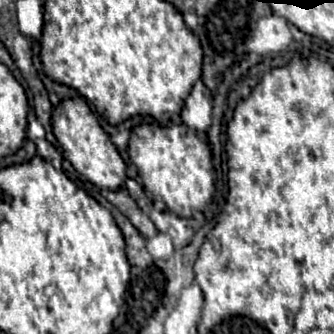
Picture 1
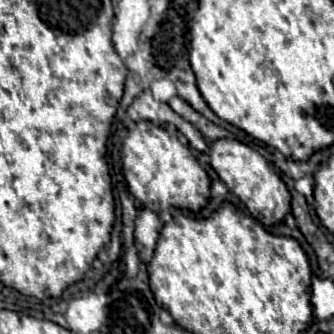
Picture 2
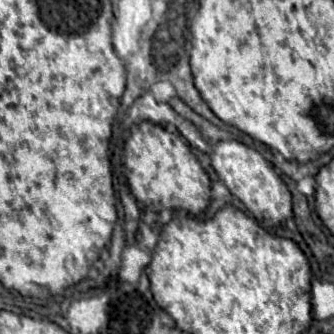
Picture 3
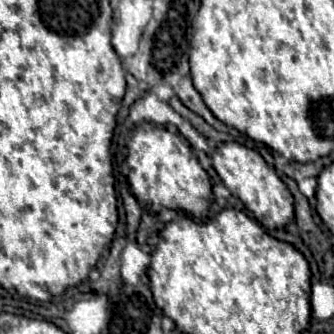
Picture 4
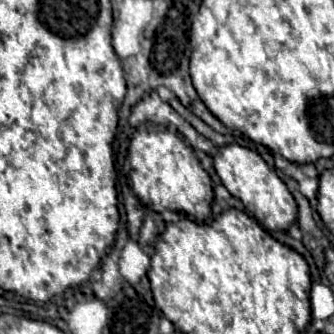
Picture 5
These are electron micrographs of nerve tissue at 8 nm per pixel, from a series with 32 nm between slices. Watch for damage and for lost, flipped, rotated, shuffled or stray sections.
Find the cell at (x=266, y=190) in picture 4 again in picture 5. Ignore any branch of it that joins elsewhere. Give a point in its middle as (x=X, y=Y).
(x=241, y=170)

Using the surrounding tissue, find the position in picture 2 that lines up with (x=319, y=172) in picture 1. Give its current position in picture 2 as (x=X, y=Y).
(x=16, y=184)

